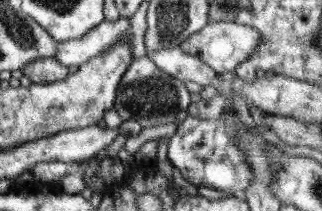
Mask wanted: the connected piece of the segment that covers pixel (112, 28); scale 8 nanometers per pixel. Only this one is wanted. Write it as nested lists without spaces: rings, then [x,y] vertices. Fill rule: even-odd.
[[[119,16],[119,20],[104,18],[101,24],[85,36],[81,36],[77,40],[58,43],[58,50],[55,51],[53,57],[59,60],[59,64],[66,65],[67,68],[80,67],[105,49],[113,47],[119,39],[123,39],[127,35],[132,37],[131,33],[128,33],[129,28],[130,17]]]

